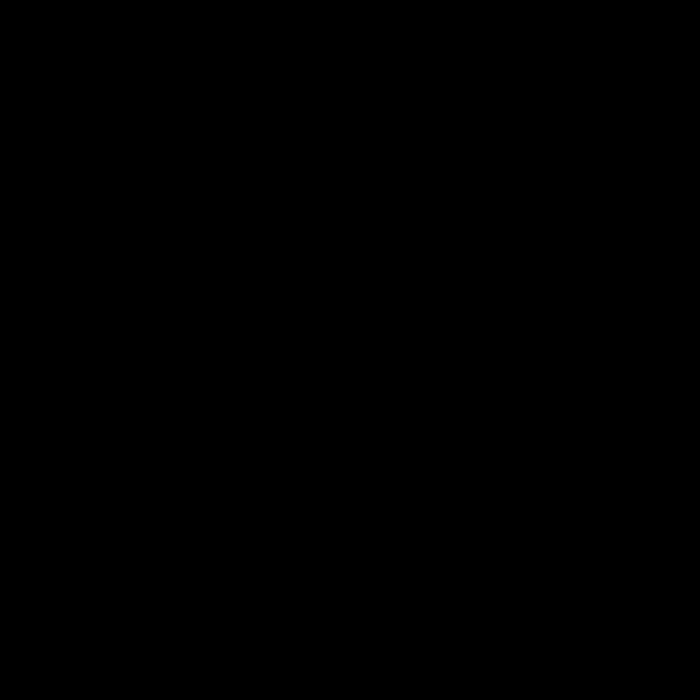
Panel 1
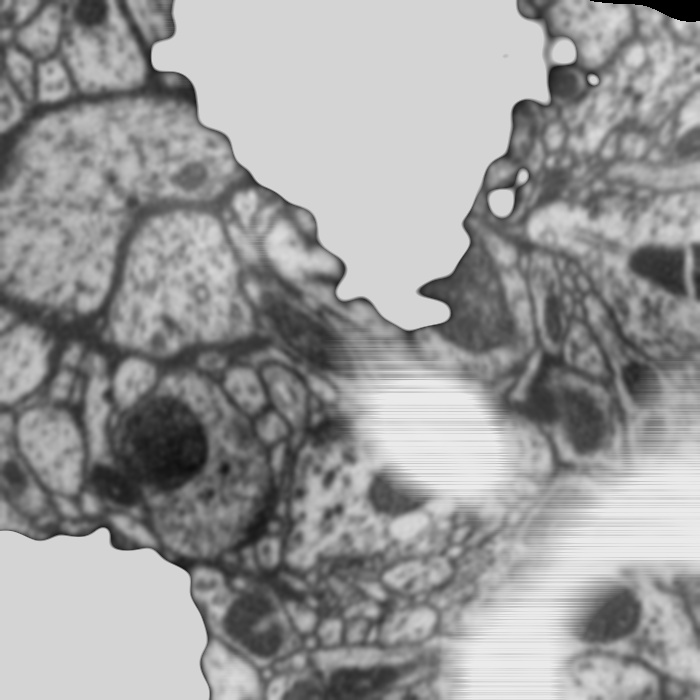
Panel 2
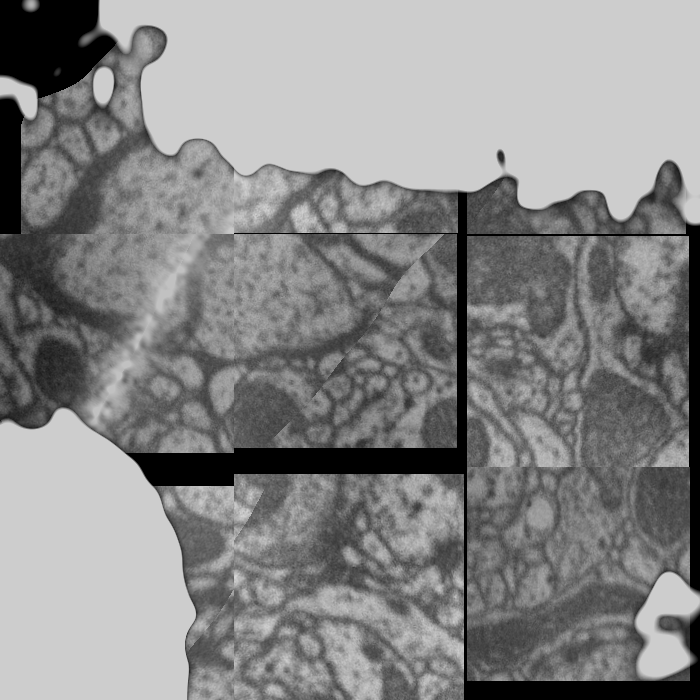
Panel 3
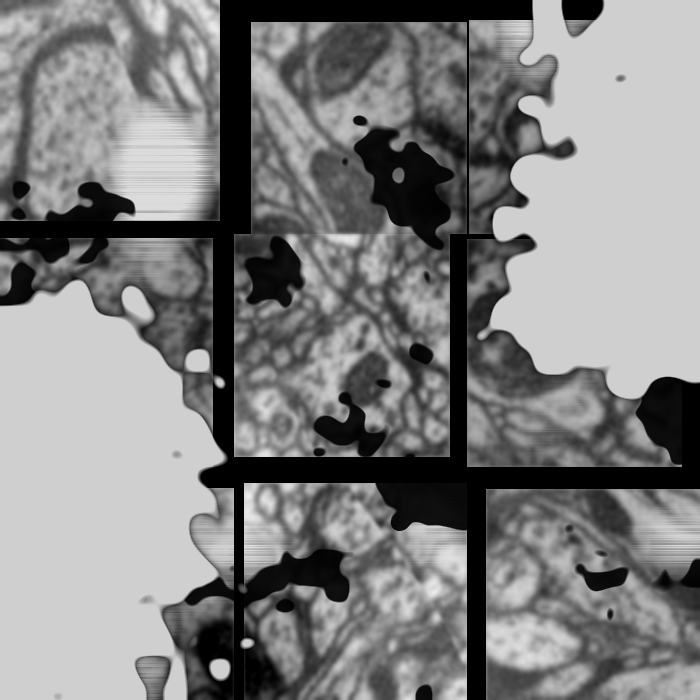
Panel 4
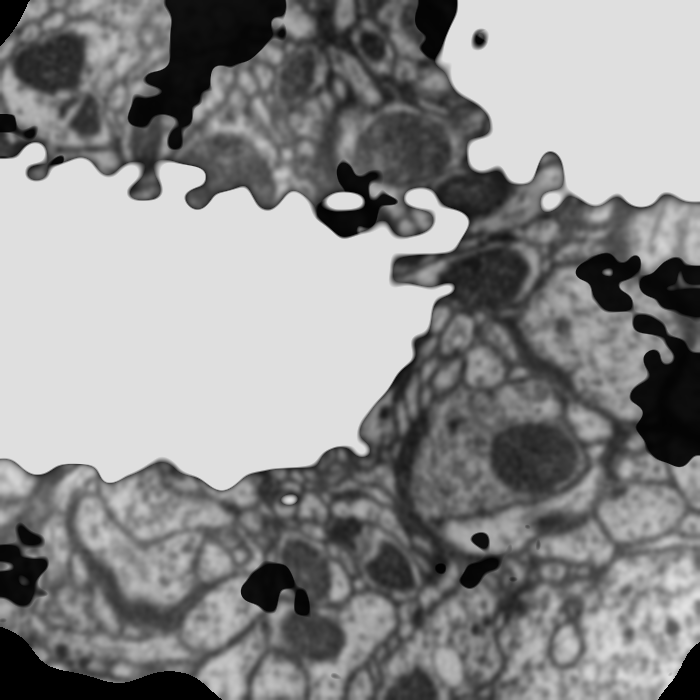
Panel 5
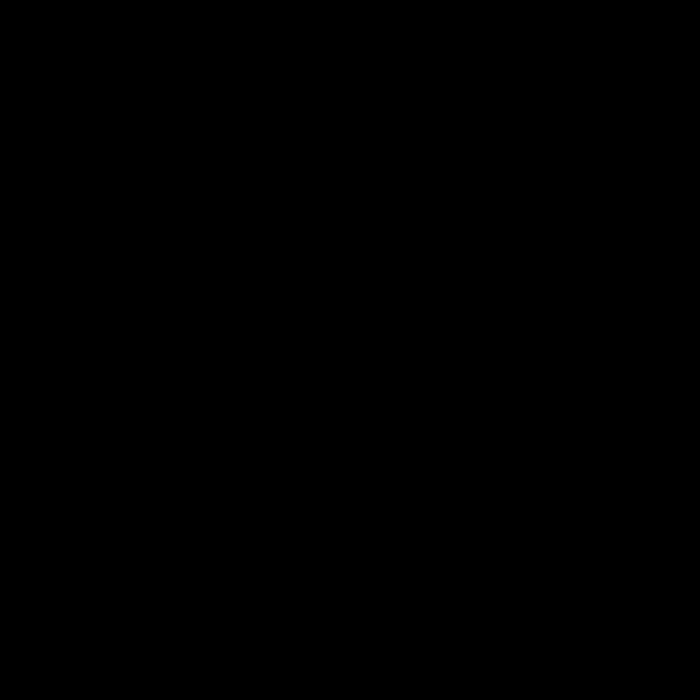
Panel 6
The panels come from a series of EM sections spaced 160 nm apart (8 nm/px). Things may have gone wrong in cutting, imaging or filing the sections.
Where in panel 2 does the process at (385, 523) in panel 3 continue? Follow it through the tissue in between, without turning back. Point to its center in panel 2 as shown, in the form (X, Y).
(367, 492)

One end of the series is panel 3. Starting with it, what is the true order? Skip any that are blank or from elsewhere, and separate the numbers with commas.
3, 2, 5, 4

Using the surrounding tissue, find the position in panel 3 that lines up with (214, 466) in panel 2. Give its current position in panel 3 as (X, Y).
(298, 486)

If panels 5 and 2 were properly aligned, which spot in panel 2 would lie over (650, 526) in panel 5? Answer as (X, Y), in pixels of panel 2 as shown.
(33, 446)

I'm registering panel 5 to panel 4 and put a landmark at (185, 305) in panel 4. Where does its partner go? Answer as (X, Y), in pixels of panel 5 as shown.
(458, 381)

